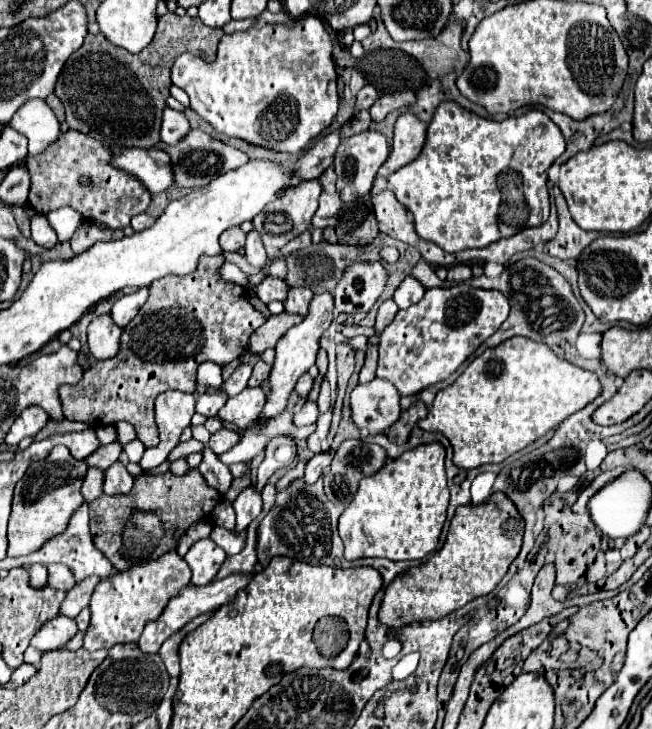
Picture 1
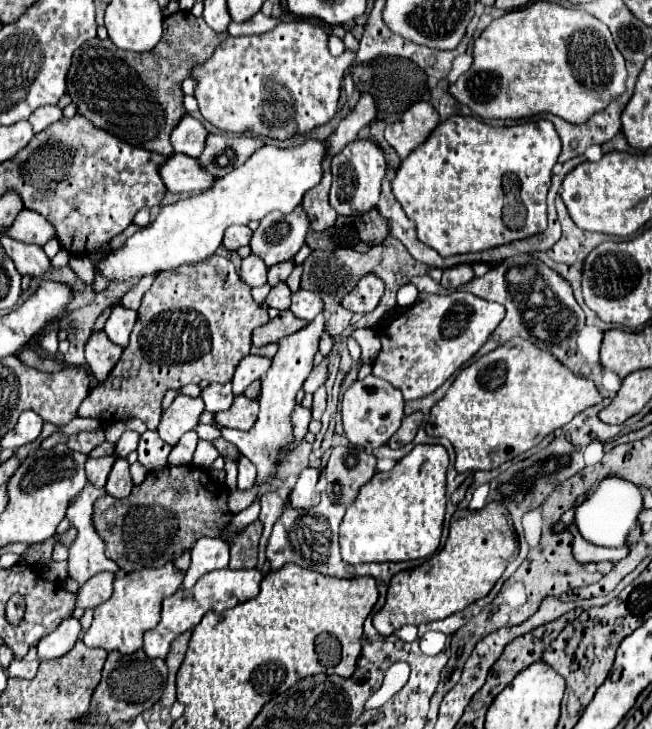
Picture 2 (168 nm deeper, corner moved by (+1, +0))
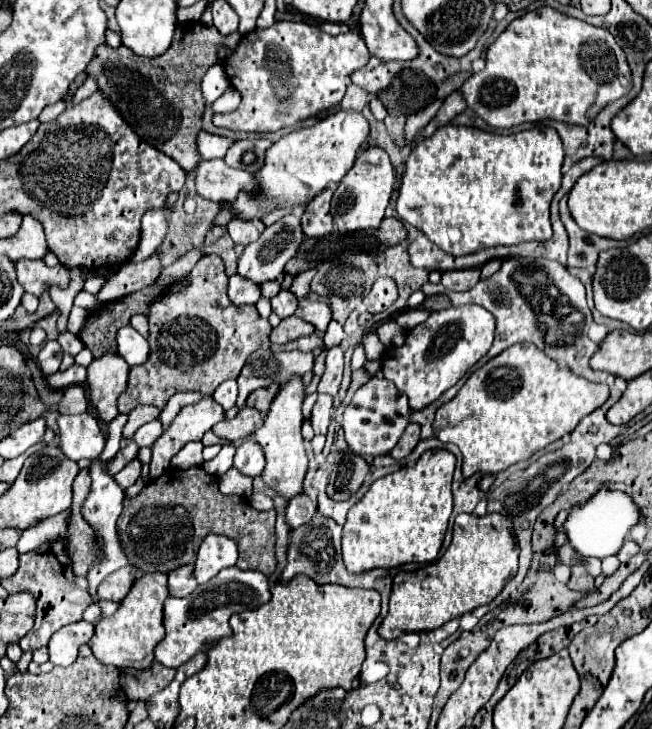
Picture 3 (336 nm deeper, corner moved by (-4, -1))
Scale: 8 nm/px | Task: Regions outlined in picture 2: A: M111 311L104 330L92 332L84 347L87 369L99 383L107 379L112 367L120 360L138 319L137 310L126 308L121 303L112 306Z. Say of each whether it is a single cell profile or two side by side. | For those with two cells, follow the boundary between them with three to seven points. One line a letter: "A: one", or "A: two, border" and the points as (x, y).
A: two, border (104, 330), (109, 339), (122, 347)

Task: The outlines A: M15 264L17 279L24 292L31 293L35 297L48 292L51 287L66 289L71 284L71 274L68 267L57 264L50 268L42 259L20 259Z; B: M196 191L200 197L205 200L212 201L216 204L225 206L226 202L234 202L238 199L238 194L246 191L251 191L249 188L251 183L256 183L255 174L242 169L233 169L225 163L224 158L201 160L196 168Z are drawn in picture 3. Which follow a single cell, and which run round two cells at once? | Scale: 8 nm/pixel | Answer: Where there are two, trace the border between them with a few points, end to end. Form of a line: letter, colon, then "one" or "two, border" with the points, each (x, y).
A: one
B: one

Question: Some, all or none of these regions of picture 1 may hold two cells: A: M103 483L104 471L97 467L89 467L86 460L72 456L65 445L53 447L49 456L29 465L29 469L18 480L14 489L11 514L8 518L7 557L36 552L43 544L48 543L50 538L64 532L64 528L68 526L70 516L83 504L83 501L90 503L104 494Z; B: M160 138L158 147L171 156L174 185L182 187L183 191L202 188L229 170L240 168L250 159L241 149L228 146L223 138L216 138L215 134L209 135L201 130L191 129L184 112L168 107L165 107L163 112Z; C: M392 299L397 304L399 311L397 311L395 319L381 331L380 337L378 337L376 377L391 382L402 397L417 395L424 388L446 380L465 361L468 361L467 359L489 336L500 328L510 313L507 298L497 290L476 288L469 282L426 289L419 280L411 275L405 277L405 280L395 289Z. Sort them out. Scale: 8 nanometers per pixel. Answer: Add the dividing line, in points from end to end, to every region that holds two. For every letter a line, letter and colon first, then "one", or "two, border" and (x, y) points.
A: two, border (89, 467), (86, 470), (80, 488), (84, 500)
B: two, border (191, 129), (177, 143), (171, 146), (161, 142)
C: two, border (426, 289), (418, 301), (399, 309)

